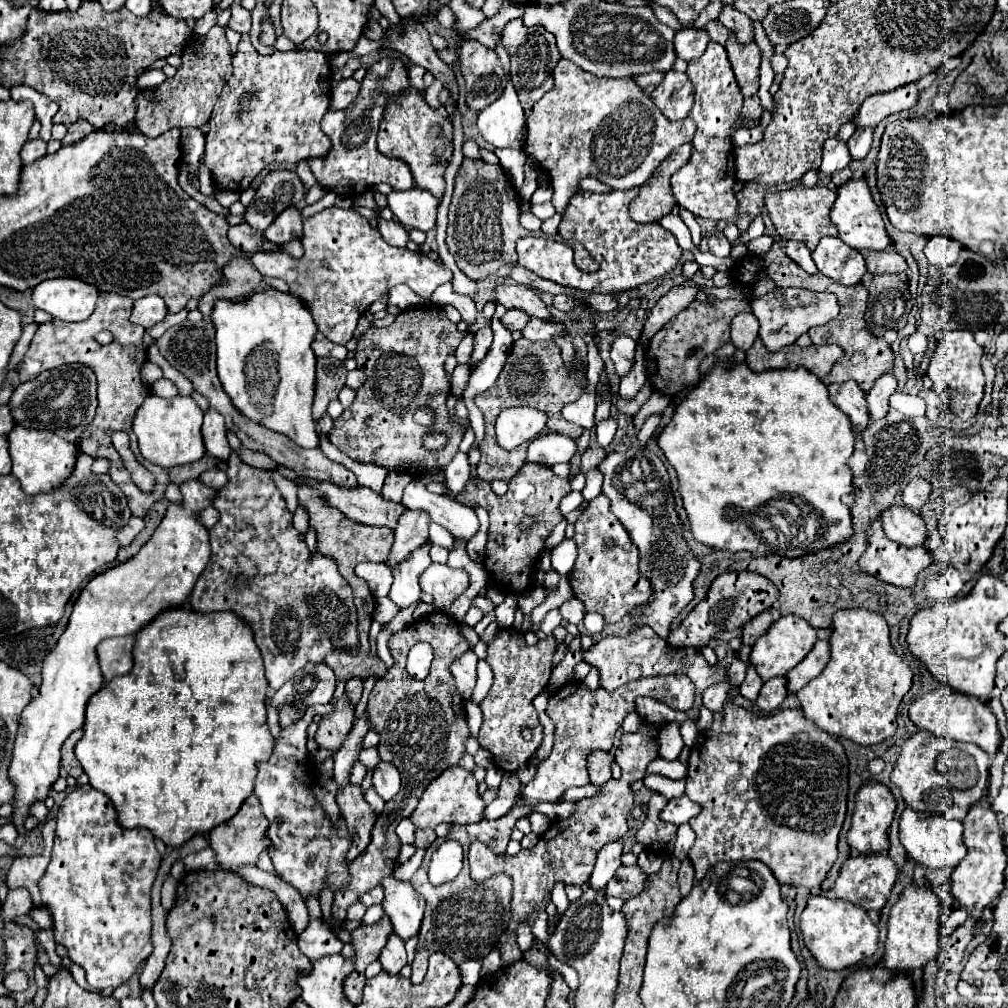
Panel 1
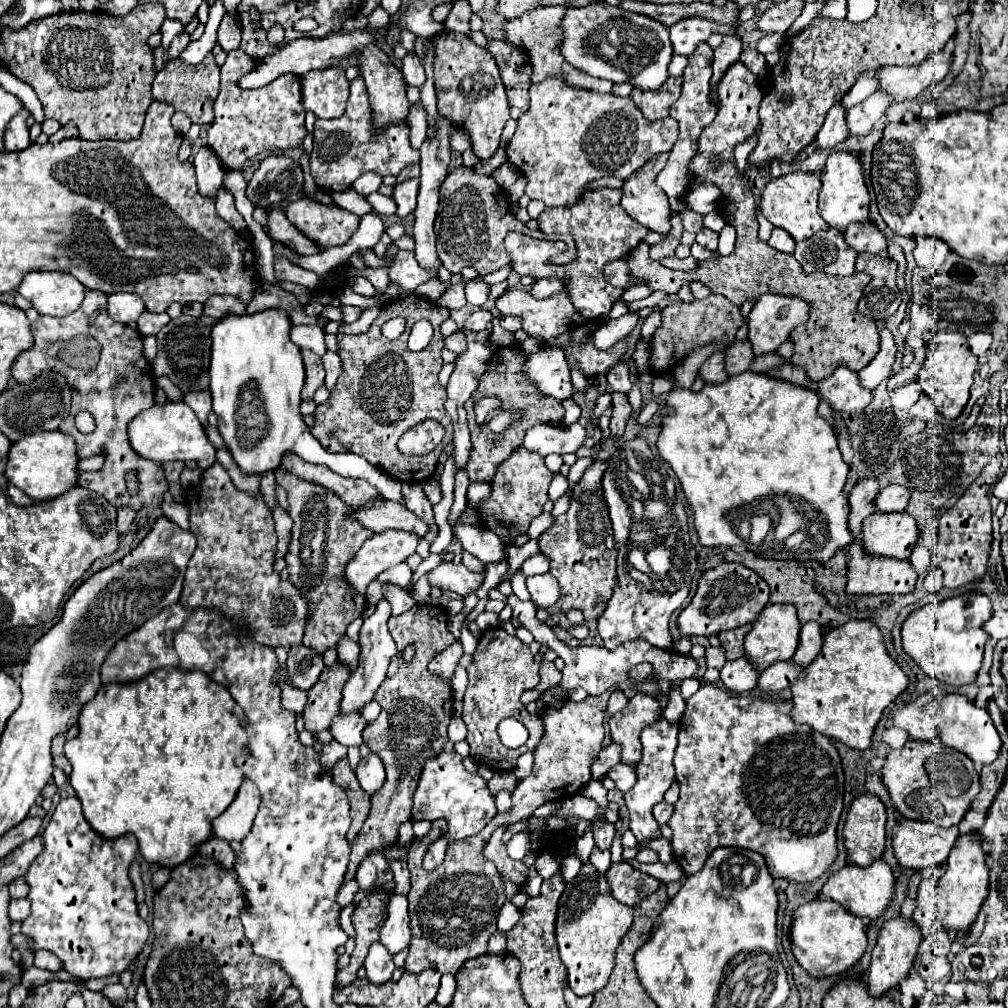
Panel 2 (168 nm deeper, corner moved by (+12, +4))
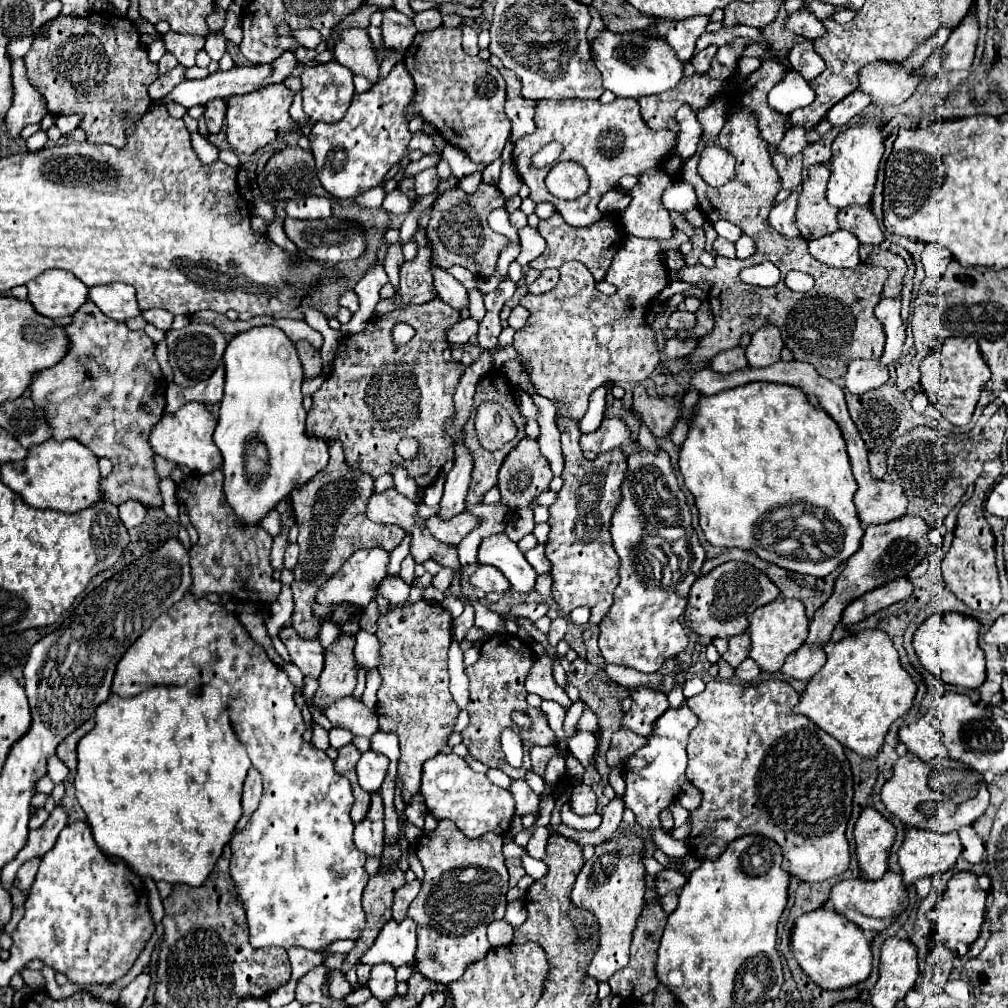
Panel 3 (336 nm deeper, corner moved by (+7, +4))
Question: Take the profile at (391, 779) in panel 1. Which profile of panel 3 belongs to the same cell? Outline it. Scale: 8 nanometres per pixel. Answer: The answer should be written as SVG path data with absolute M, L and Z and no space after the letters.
M367 751L361 755L359 763L357 763L357 777L359 777L359 785L367 791L367 793L377 793L385 775L387 775L387 767L389 767L389 759L383 753L377 751Z

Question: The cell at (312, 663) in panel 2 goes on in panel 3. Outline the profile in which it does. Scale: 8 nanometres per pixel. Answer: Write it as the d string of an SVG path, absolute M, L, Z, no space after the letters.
M291 627L281 629L279 637L285 643L285 647L291 655L291 661L303 671L303 675L317 679L321 675L321 669L323 669L323 647L321 647L321 643L301 639L295 633L295 629L291 629Z

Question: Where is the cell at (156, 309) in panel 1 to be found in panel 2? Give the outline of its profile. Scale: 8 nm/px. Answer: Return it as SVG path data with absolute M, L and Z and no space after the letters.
M110 293L108 295L108 315L118 323L132 323L144 311L142 299L136 293Z

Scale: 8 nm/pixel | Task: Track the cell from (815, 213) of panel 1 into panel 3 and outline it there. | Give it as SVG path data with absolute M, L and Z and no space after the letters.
M811 165L807 179L801 183L795 223L803 239L819 239L839 229L837 209L831 209L825 199L825 187L829 181L829 169L825 165Z

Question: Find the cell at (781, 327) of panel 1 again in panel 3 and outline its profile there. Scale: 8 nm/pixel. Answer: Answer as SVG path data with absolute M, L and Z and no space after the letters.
M767 323L751 335L751 343L747 347L749 367L767 367L779 361L779 353L785 347L781 331L777 325Z

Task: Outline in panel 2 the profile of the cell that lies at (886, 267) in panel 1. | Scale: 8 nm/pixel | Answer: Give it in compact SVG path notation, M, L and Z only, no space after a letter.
M864 221L862 225L850 225L850 229L846 229L844 233L844 239L858 253L868 251L874 255L882 255L886 251L886 237L870 221Z

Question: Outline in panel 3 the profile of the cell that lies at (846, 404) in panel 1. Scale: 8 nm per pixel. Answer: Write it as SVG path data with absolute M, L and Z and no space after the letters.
M855 359L847 367L847 373L843 377L843 387L853 395L863 395L871 389L885 385L887 379L889 379L887 367L879 365L879 361Z

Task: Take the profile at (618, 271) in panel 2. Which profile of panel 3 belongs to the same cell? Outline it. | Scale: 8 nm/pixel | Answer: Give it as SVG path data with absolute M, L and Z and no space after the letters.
M627 237L623 249L613 257L613 265L607 271L607 283L617 287L617 293L607 297L595 289L593 275L587 267L579 261L567 261L561 265L561 281L551 293L545 295L523 295L519 305L525 307L531 315L523 329L515 333L513 347L519 351L523 361L527 363L533 385L537 393L551 399L563 401L569 407L563 407L563 413L571 413L571 417L581 419L587 411L587 399L593 389L609 383L609 381L623 381L623 383L641 383L645 381L659 365L659 349L653 339L651 327L643 321L649 311L651 299L667 287L667 269L663 265L663 253L655 239L639 239Z

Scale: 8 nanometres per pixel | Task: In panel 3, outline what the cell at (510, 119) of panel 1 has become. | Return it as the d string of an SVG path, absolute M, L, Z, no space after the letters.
M603 29L591 43L591 57L603 75L603 87L613 91L617 97L643 97L669 91L683 77L683 65L675 57L675 51L663 37L643 35L637 31L613 33Z

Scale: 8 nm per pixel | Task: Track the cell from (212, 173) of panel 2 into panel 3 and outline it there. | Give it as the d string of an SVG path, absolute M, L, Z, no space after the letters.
M195 133L195 137L191 137L191 143L193 143L193 149L199 155L199 159L201 159L203 165L211 165L211 163L215 163L219 159L217 145L213 145L211 141L207 141L199 133Z

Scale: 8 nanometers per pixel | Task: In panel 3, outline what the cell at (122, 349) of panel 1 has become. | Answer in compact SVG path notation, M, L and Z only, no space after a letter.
M91 301L83 303L77 313L73 313L71 323L65 327L69 349L57 365L43 369L33 375L31 381L31 399L37 405L47 405L47 413L51 413L53 439L77 439L85 447L91 449L97 457L107 457L113 463L113 471L109 477L101 479L101 495L105 501L121 505L123 501L139 501L145 507L163 507L159 481L161 477L155 471L155 461L151 447L147 445L147 433L151 425L159 421L165 409L165 381L161 377L159 363L155 361L155 343L145 335L145 331L131 331L125 323L111 321L107 315L99 313L99 307Z

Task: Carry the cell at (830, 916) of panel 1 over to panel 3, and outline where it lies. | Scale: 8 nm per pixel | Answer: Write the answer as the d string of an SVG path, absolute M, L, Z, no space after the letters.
M825 907L797 919L791 935L791 951L801 969L823 989L845 989L865 981L871 973L871 947L865 931L847 917Z

